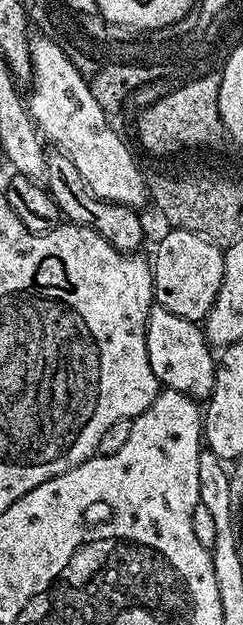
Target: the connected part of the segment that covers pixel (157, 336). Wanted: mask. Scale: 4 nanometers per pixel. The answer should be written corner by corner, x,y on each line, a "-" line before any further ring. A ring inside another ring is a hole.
153,305
146,324
146,352
150,356
150,368
154,368
154,376
161,387
177,390
197,400
206,400
212,395
216,358
213,347
197,323

